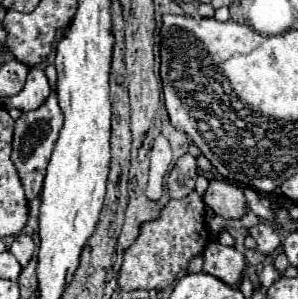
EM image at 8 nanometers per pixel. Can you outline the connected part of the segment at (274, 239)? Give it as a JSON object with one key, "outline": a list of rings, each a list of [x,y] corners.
{"outline":[[[258,223],[250,229],[250,235],[256,239],[256,249],[264,255],[274,253],[280,247],[280,237],[276,233],[276,229],[268,223]]]}

